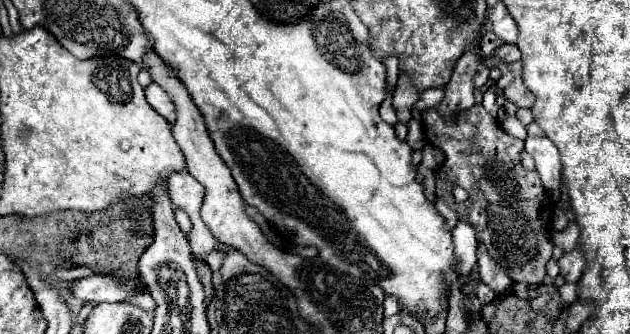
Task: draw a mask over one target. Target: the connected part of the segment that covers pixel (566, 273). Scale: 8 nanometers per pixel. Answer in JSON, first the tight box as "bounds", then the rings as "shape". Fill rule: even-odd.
{"bounds":[558,249,586,283],"shape":[[[574,249],[574,251],[566,253],[558,261],[558,265],[560,265],[560,275],[566,279],[566,283],[576,283],[580,279],[580,275],[582,275],[582,269],[586,265],[586,259],[580,253],[580,249]]]}

